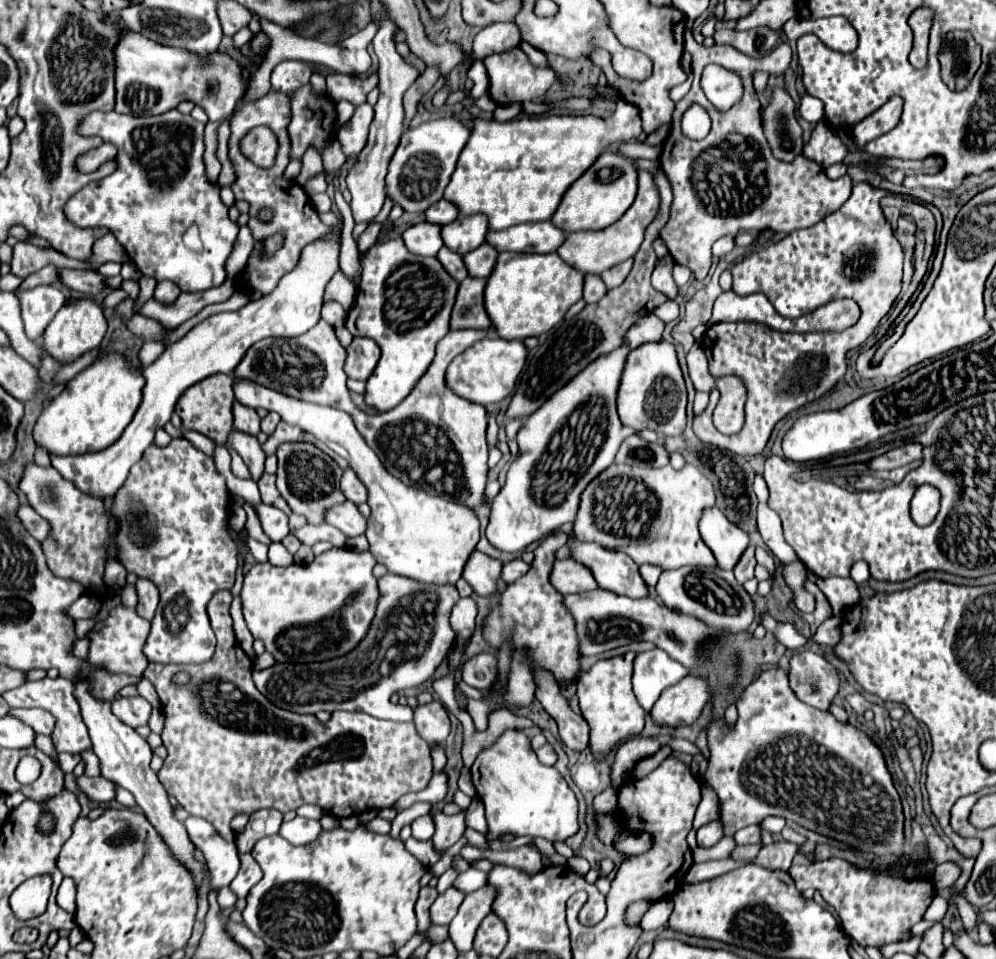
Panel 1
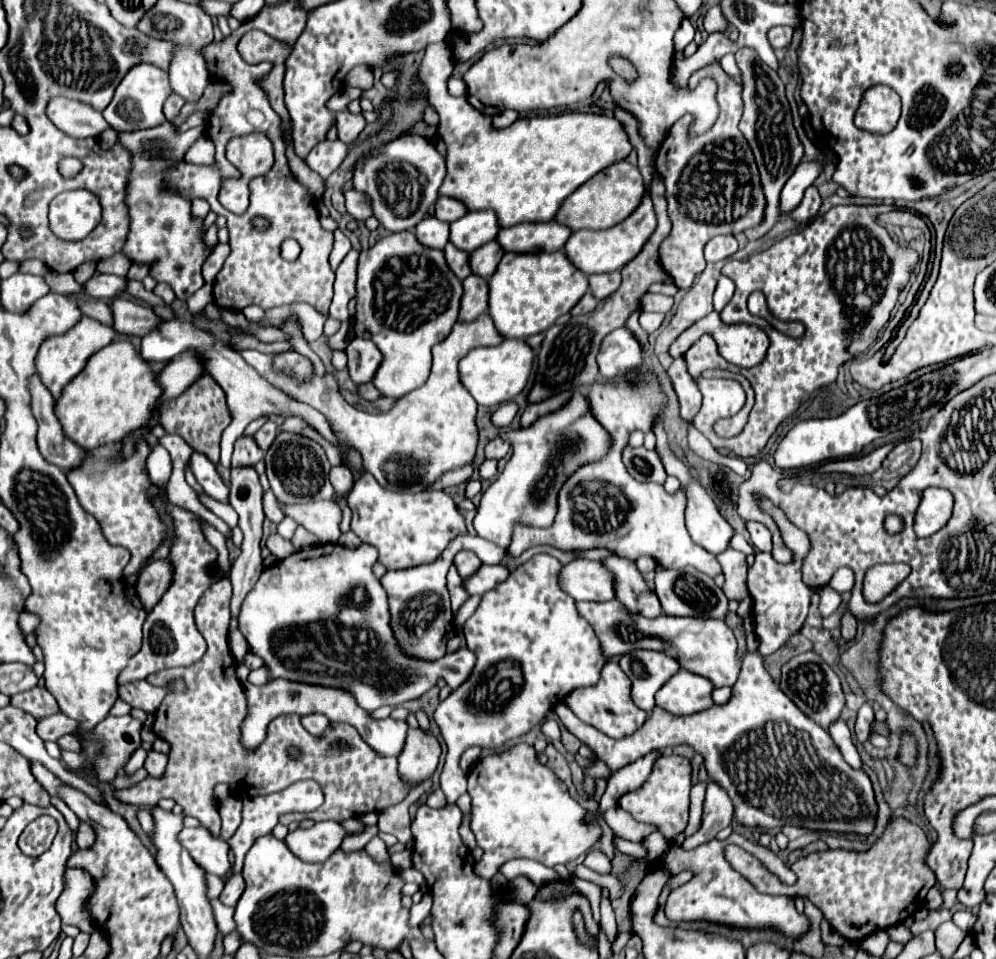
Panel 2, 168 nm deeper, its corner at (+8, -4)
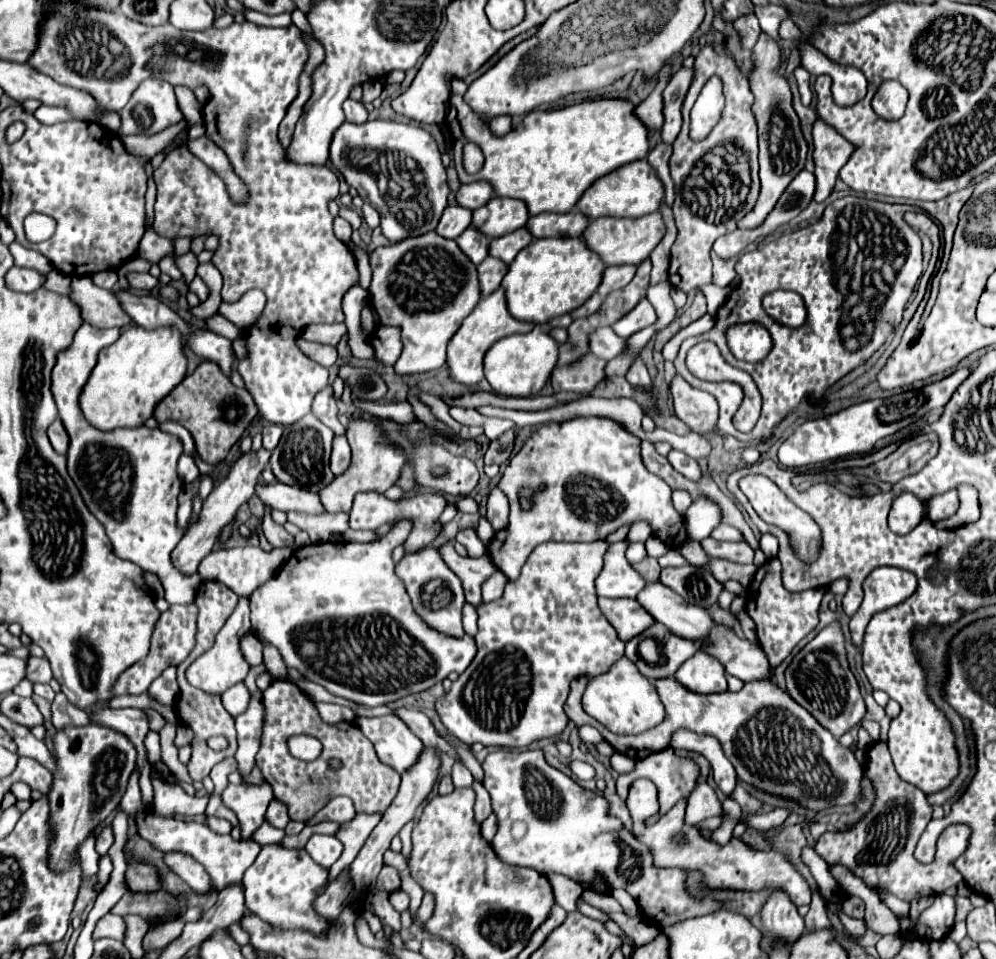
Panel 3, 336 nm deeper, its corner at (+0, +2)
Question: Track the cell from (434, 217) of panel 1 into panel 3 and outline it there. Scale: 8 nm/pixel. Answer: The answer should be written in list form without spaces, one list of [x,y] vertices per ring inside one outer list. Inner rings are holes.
[[[477,181],[477,183],[469,183],[469,185],[461,185],[459,191],[455,193],[455,199],[461,207],[465,209],[479,209],[481,205],[485,205],[489,199],[493,197],[493,189],[489,183],[485,181]]]

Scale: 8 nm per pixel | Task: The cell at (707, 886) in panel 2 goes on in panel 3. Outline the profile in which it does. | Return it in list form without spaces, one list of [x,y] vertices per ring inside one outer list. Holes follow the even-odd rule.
[[[679,801],[675,809],[661,815],[655,825],[645,825],[649,817],[655,813],[647,807],[637,813],[637,809],[629,809],[633,819],[633,833],[635,837],[649,847],[653,853],[653,861],[657,867],[681,867],[687,871],[701,871],[703,873],[703,885],[707,889],[733,889],[733,891],[763,891],[763,889],[783,889],[783,893],[789,895],[789,899],[795,905],[809,905],[811,901],[811,887],[803,879],[803,875],[785,859],[779,851],[759,851],[751,845],[747,845],[741,837],[733,837],[726,845],[717,845],[701,837],[701,833],[695,827],[689,827],[683,823],[685,815],[685,801]],[[675,833],[683,835],[683,843],[673,841]]]

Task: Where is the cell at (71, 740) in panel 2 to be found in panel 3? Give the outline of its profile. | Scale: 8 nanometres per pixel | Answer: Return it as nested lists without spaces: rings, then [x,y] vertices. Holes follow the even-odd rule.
[[[57,693],[55,701],[51,703],[51,713],[53,713],[53,725],[57,731],[63,731],[67,725],[73,727],[81,727],[81,725],[89,725],[89,717],[85,711],[73,707],[67,697],[63,693]]]

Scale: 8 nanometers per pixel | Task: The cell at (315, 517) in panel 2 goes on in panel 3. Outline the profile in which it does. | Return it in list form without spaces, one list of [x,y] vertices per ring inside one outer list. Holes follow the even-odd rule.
[[[271,483],[271,485],[257,485],[255,495],[271,505],[273,509],[279,511],[303,511],[303,513],[311,513],[311,515],[321,515],[325,513],[325,507],[321,507],[321,499],[317,497],[317,493],[309,493],[285,483]]]

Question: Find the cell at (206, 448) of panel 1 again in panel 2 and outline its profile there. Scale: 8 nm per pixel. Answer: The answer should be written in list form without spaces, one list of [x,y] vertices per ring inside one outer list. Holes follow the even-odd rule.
[[[193,453],[193,455],[191,455],[191,461],[189,461],[189,467],[191,467],[191,471],[193,471],[197,483],[203,487],[203,491],[205,491],[207,495],[211,495],[211,497],[217,499],[217,501],[227,503],[229,489],[223,485],[221,477],[219,477],[217,471],[215,471],[215,465],[209,463],[209,459],[205,459],[205,455]]]

